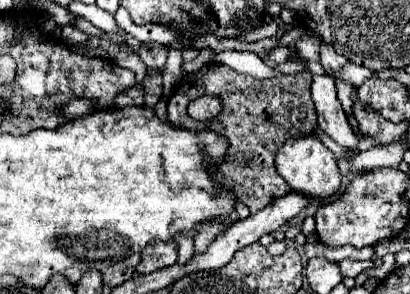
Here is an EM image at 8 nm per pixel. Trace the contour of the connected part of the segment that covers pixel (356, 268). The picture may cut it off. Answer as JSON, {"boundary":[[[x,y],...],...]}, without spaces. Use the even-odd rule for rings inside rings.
{"boundary":[[[342,260],[342,262],[338,262],[338,266],[340,266],[340,270],[342,270],[342,276],[356,278],[362,270],[372,268],[372,266],[374,266],[374,262],[372,262],[372,260],[368,260],[368,262],[358,262],[358,260]]]}

